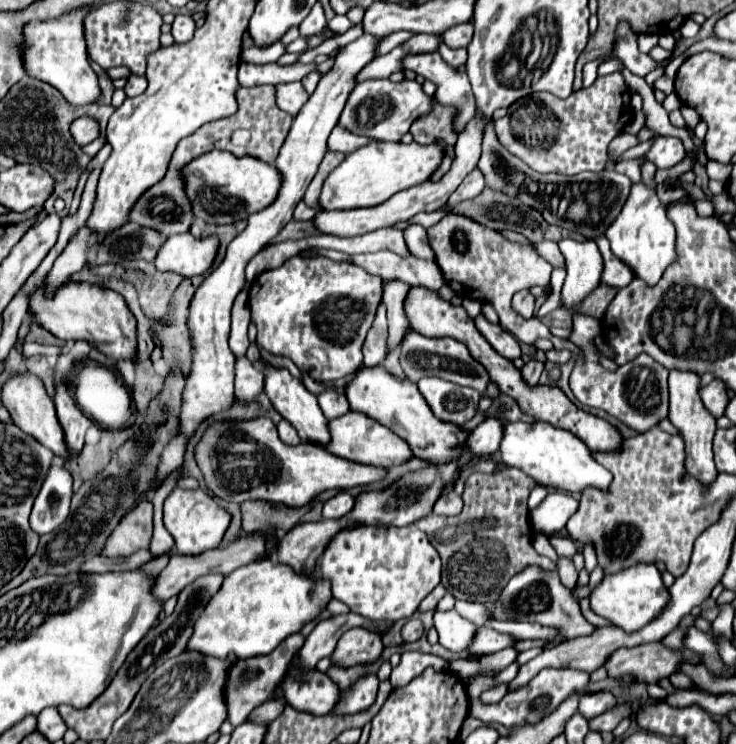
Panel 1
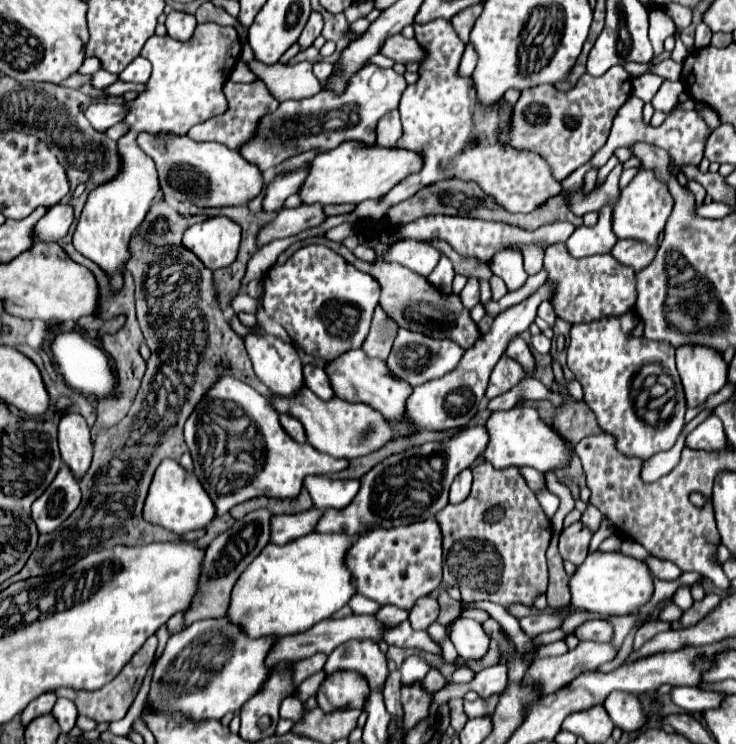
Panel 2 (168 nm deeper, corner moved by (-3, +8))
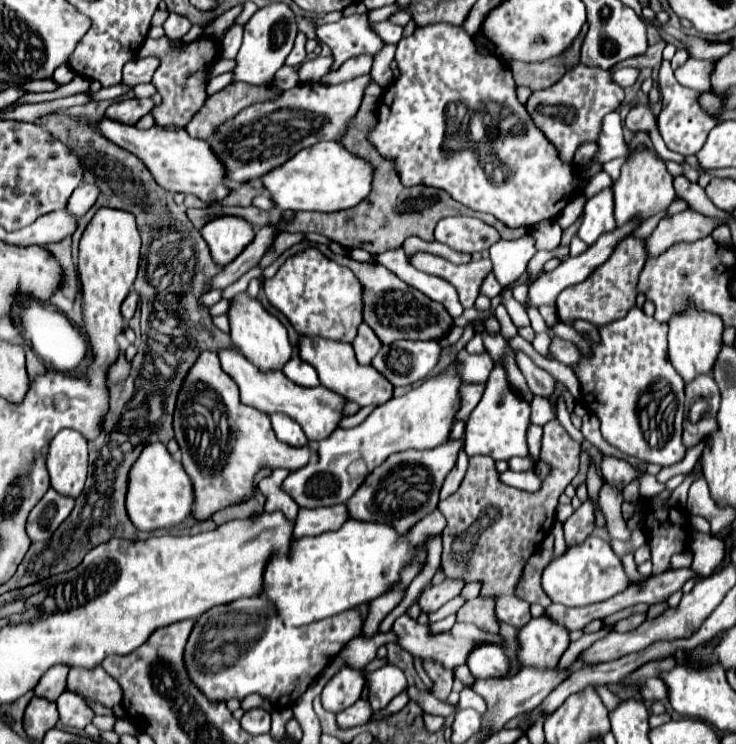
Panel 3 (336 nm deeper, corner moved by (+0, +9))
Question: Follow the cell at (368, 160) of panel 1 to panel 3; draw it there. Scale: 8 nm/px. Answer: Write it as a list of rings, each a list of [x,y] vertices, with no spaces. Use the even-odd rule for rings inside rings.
[[[317,142],[311,148],[303,148],[285,164],[273,168],[261,182],[271,194],[275,208],[279,210],[309,210],[309,212],[337,212],[351,208],[365,200],[371,188],[373,168],[363,158],[345,152],[337,142]]]

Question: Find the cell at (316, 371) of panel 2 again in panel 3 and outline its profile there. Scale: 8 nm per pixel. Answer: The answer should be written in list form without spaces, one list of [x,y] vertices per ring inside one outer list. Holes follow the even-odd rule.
[[[293,354],[291,360],[283,366],[283,374],[299,386],[319,386],[319,378],[317,378],[315,368],[311,364],[303,362],[297,354]]]

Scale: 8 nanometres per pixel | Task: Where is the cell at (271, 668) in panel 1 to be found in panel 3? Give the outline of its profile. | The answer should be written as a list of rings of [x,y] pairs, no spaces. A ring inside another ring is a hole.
[[[401,614],[395,624],[393,624],[393,632],[399,634],[399,644],[409,650],[413,656],[421,656],[423,660],[433,656],[433,660],[439,660],[441,664],[445,664],[445,668],[455,668],[461,664],[467,664],[467,656],[469,652],[473,652],[473,648],[481,646],[481,644],[497,644],[503,646],[503,636],[501,634],[491,634],[485,632],[473,624],[455,624],[449,632],[445,634],[437,634],[437,636],[429,636],[429,628],[421,626],[415,618],[411,618],[409,614]]]

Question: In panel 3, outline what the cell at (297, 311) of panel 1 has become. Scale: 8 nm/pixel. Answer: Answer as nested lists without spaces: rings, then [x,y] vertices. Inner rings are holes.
[[[307,248],[285,260],[271,280],[263,282],[269,302],[283,312],[303,336],[353,342],[361,320],[361,282],[349,268],[325,258],[317,248]]]

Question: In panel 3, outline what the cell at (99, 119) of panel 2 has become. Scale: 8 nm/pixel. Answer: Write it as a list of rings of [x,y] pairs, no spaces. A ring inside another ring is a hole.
[[[135,98],[135,100],[123,100],[123,102],[111,104],[105,116],[125,124],[137,124],[139,118],[149,114],[153,108],[155,108],[155,102],[151,98],[143,98],[143,100]]]

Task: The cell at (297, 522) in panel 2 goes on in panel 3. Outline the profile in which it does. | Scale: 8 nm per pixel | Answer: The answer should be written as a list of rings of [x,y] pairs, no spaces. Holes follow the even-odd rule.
[[[337,504],[333,508],[313,508],[299,510],[295,520],[295,538],[301,536],[319,536],[329,530],[341,528],[349,520],[349,510],[345,504]]]

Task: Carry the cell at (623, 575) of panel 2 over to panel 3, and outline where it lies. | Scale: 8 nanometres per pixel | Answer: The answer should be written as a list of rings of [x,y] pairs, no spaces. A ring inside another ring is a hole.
[[[587,536],[583,542],[573,544],[565,550],[565,554],[553,558],[541,574],[541,588],[551,598],[551,602],[563,606],[587,606],[599,600],[607,600],[621,592],[629,584],[629,578],[621,566],[621,560],[613,554],[609,542]]]

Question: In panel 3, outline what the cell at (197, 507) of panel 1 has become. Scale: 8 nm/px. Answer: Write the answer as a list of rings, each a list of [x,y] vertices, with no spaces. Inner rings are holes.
[[[153,442],[145,446],[141,456],[131,466],[127,480],[125,508],[133,526],[145,532],[177,526],[189,516],[191,504],[193,504],[193,488],[181,462],[175,462],[167,452],[165,444],[161,442]]]

